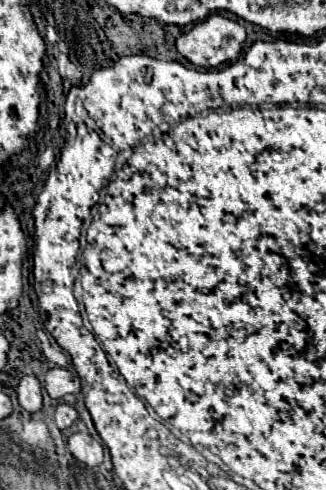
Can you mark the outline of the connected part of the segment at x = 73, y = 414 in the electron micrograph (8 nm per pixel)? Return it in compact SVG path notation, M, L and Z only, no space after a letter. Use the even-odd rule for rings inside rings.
M60 404L60 406L56 408L56 412L54 412L54 420L56 420L56 426L58 426L60 430L70 428L76 418L78 418L78 412L76 412L72 406L68 406L68 404Z

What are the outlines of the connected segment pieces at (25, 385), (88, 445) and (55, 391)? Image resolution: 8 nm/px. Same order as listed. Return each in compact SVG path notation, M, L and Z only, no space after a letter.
M24 376L18 384L18 402L28 412L38 412L42 408L42 386L36 376Z
M80 432L72 434L68 438L68 450L78 462L90 468L102 464L102 444L96 442L90 434L80 434Z
M52 368L46 374L46 392L50 398L62 398L66 394L78 394L80 392L80 380L74 370L68 368Z

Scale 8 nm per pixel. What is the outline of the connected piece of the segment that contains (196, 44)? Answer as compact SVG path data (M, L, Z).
M212 14L208 16L204 22L198 22L192 30L180 34L176 38L176 48L178 52L190 60L194 66L202 66L202 68L214 68L214 66L220 66L224 62L230 62L230 60L236 60L240 50L242 50L242 44L246 40L246 30L244 26L240 26L236 20L230 20L230 18L224 18L220 14Z

